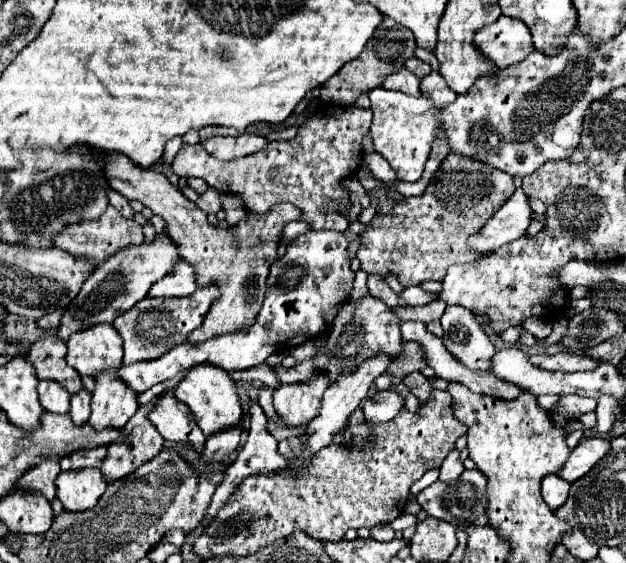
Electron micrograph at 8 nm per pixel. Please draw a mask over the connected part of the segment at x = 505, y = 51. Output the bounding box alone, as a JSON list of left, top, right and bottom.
[474,17,534,69]

